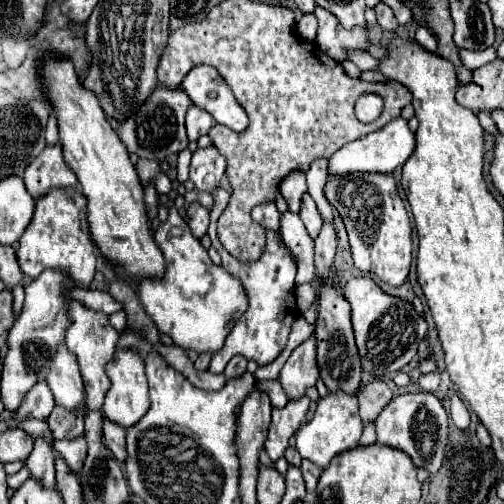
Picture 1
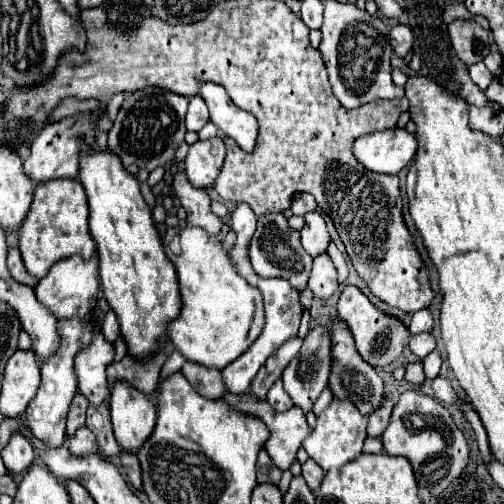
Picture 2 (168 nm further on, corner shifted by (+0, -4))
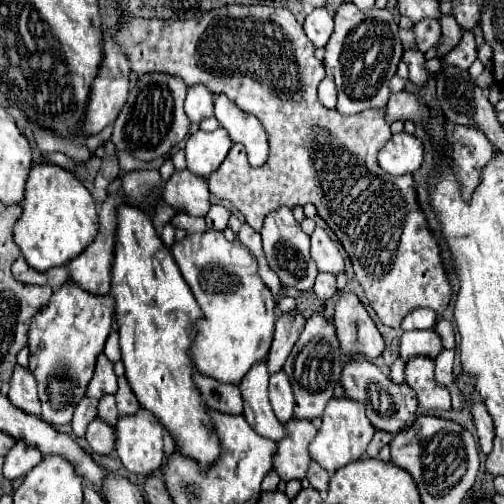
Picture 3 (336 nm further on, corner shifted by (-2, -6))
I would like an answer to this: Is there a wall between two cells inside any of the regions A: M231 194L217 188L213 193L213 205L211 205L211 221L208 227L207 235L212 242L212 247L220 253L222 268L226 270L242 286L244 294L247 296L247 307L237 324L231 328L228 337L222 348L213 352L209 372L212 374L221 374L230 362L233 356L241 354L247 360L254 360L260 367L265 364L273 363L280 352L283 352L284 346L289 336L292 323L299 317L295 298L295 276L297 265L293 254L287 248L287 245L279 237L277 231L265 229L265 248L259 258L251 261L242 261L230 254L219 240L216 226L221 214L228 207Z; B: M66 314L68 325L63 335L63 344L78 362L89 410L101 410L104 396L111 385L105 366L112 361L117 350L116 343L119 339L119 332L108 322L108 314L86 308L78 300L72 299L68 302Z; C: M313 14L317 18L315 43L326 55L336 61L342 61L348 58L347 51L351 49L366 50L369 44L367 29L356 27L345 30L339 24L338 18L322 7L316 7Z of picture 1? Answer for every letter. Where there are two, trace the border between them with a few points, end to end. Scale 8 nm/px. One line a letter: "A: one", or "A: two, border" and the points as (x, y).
A: one
B: one
C: one

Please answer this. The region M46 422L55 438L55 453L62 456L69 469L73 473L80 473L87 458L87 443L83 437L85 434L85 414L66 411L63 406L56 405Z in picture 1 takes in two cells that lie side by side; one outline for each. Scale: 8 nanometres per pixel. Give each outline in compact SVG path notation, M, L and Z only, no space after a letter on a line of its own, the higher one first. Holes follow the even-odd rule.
M56 405L46 422L55 441L81 439L85 434L85 414L66 411Z
M84 437L75 440L58 440L53 444L55 453L62 456L73 473L80 473L87 458L87 443Z

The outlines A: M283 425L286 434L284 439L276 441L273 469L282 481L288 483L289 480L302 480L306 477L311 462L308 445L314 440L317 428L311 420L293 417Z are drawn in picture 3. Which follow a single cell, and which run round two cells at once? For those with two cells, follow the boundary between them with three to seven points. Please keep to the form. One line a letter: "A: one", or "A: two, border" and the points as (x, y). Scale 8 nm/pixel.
A: one

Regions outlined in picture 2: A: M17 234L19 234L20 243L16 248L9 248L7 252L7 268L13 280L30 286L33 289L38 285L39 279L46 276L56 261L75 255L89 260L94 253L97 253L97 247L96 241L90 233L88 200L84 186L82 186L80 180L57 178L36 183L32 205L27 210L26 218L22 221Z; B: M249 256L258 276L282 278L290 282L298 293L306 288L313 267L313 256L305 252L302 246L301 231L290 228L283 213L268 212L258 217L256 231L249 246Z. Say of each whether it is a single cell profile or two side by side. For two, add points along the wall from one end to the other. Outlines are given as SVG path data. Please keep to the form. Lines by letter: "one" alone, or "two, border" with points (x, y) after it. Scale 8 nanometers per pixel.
A: two, border (17, 246), (23, 265), (38, 279)
B: one

